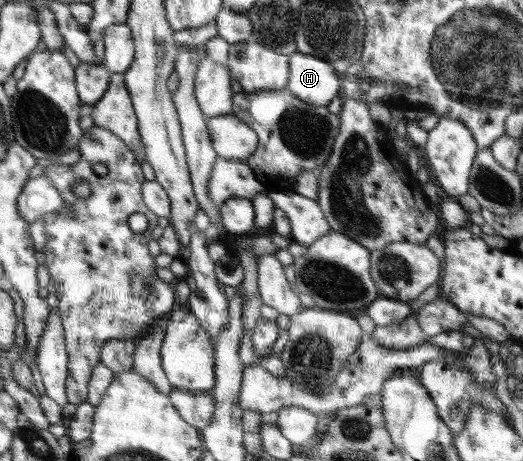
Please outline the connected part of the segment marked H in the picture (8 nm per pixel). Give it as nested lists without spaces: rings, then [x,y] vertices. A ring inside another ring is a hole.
[[[298,51],[289,55],[287,89],[309,104],[327,106],[341,92],[342,76],[327,61]]]

